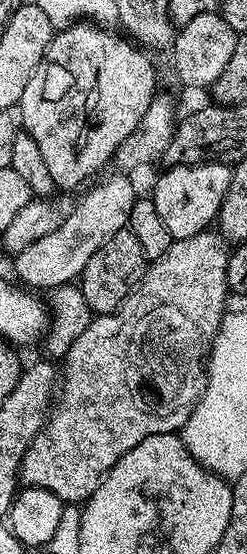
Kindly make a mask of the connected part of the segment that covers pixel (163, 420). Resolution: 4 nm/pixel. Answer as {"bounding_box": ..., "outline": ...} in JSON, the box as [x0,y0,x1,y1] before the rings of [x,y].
{"bounding_box":[19,229,231,505],"outline":[[[213,229],[203,233],[195,233],[195,237],[175,239],[167,249],[167,253],[163,253],[163,257],[152,260],[146,266],[145,275],[141,278],[141,282],[121,302],[119,310],[113,311],[109,315],[97,315],[89,322],[87,329],[83,329],[83,333],[79,333],[79,337],[75,337],[71,349],[63,360],[65,371],[63,367],[59,375],[59,390],[56,392],[55,402],[52,404],[49,417],[45,421],[45,428],[31,441],[31,445],[22,459],[19,479],[25,487],[42,487],[50,490],[65,505],[84,504],[86,499],[93,496],[95,489],[103,481],[103,477],[115,465],[115,461],[119,461],[119,457],[123,457],[123,453],[127,453],[127,449],[135,449],[135,445],[139,445],[139,441],[143,441],[152,435],[158,435],[159,433],[172,435],[184,428],[186,421],[188,421],[195,409],[195,405],[201,400],[205,392],[205,386],[209,380],[209,355],[213,351],[213,342],[221,328],[221,320],[227,314],[225,298],[230,298],[231,295],[229,282],[227,281],[230,250],[230,244],[225,236]]]}

